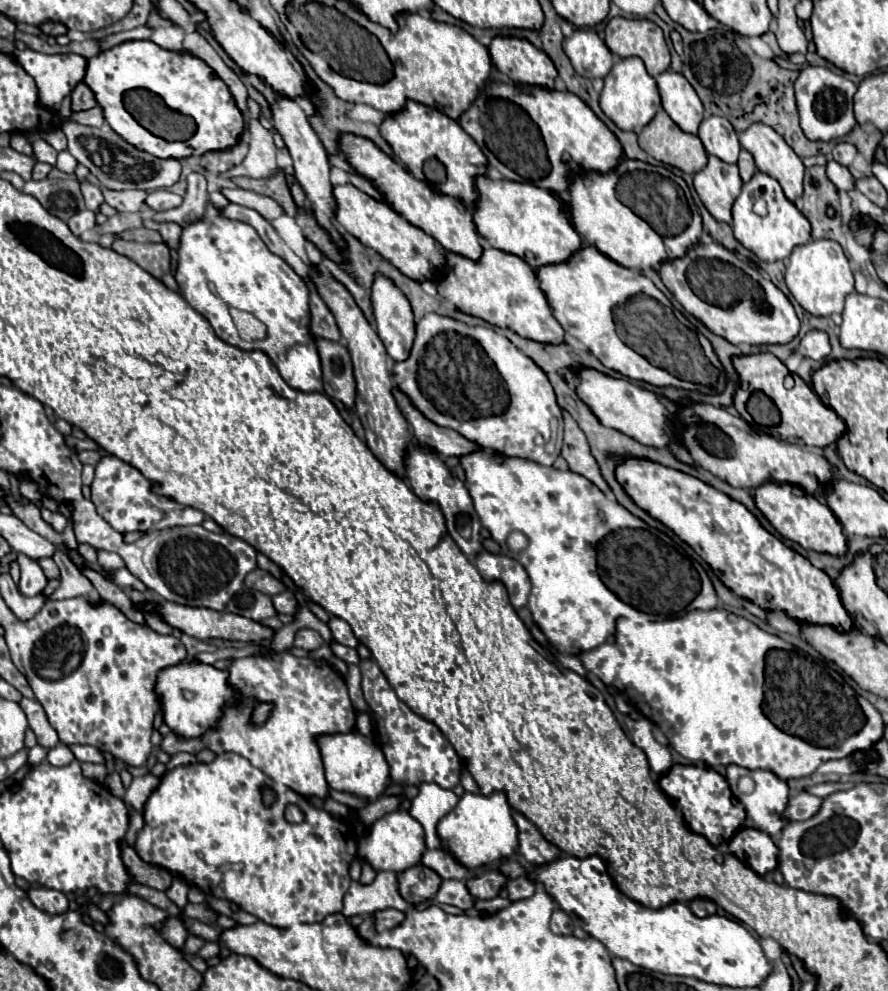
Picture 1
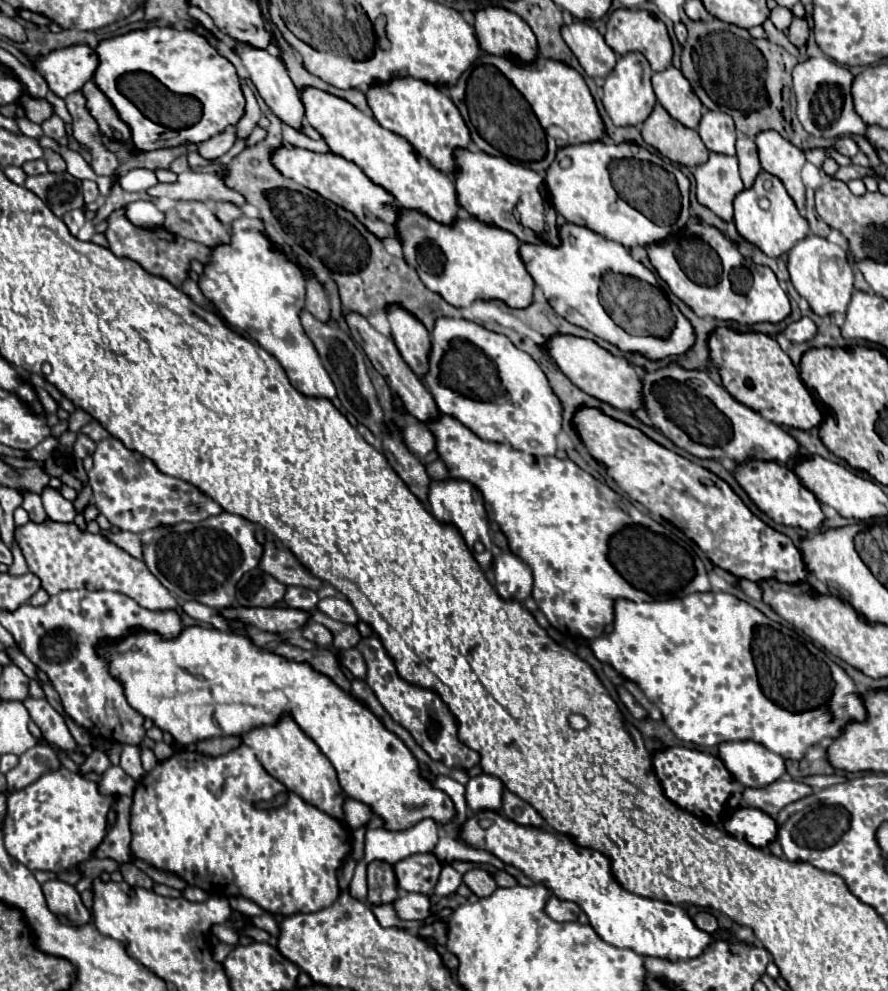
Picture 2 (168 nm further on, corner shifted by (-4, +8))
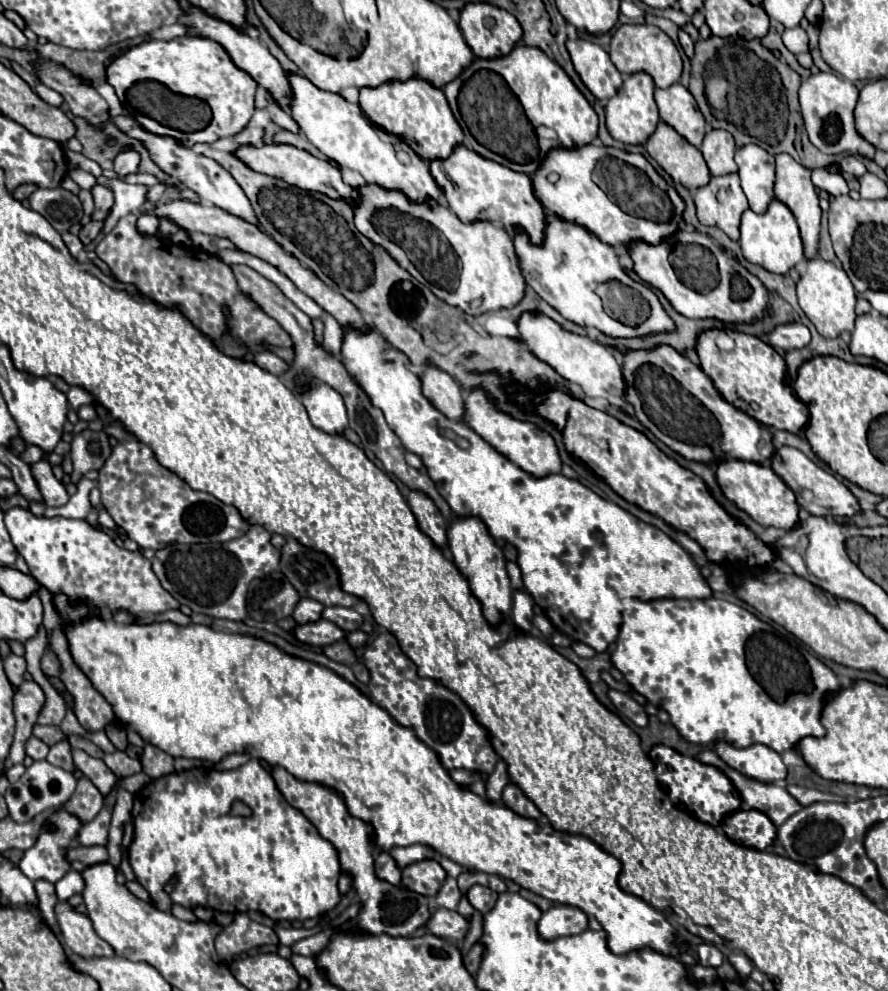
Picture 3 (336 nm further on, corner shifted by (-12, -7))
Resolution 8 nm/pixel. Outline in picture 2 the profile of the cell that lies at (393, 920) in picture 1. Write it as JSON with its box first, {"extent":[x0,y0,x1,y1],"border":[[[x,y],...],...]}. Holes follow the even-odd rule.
{"extent":[394,893,432,921],"border":[[[406,893],[394,901],[394,907],[396,907],[398,917],[404,921],[410,921],[410,919],[424,921],[424,919],[432,917],[430,897],[422,895],[422,893]]]}

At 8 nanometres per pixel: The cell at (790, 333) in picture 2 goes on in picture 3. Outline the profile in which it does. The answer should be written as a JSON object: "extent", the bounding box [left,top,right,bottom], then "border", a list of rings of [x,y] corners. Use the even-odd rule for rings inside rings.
{"extent":[768,324,812,352],"border":[[[784,324],[784,326],[776,326],[774,332],[770,332],[768,336],[770,344],[774,346],[774,350],[778,352],[790,352],[790,350],[798,350],[798,348],[806,348],[812,340],[810,330],[804,324]]]}

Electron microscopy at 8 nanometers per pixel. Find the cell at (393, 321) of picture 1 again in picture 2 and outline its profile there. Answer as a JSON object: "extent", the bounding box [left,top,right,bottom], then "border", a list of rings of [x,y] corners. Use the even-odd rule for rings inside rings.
{"extent":[388,305,430,381],"border":[[[400,305],[388,307],[388,321],[392,325],[392,339],[400,355],[404,357],[408,367],[424,381],[424,375],[430,369],[430,333],[420,321],[416,321],[416,317],[412,317]]]}

